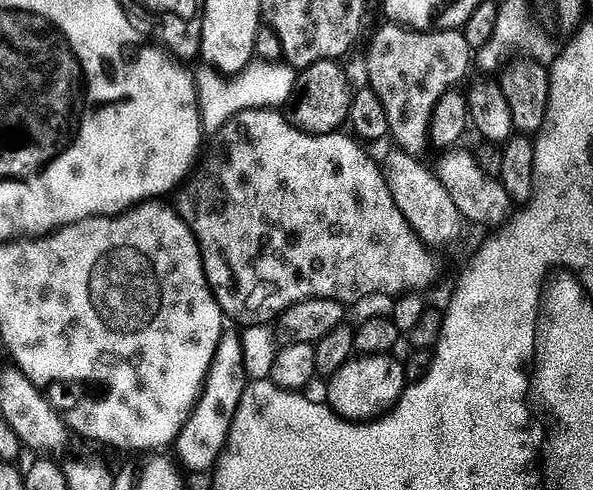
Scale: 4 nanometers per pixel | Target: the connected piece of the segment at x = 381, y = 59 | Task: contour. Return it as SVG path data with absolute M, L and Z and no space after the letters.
M385 24L374 34L374 39L370 42L370 55L366 58L366 78L369 89L374 90L376 96L380 100L380 104L384 106L384 112L388 118L390 125L390 138L395 142L397 149L404 154L412 154L415 156L421 155L422 149L427 149L428 135L430 133L430 121L434 115L434 111L438 109L438 103L446 94L451 93L455 89L454 85L465 76L466 73L472 70L472 51L465 39L462 30L436 30L433 32L421 32L418 30L407 30L405 26L396 26L393 24Z

